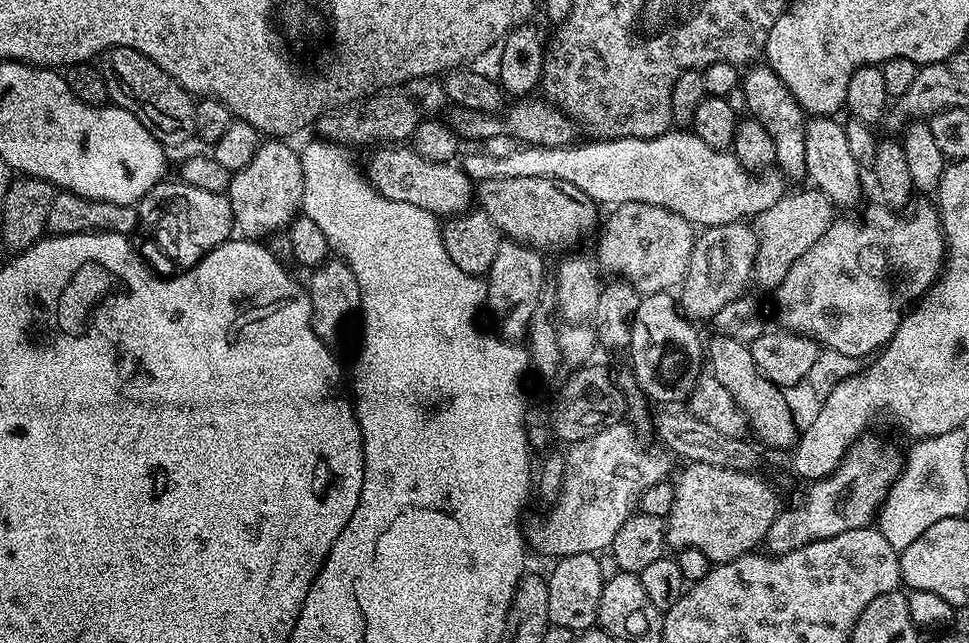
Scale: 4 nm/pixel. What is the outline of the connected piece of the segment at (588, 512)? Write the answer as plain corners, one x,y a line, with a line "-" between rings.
619,422
571,445
572,449
563,457
563,480
556,504
547,509
545,520
527,529
526,544
531,551
533,548
544,556
559,558
587,552
600,554
611,549
622,522
637,511
641,494
658,481
669,479
668,471
672,468
667,451
647,448
638,437
632,424

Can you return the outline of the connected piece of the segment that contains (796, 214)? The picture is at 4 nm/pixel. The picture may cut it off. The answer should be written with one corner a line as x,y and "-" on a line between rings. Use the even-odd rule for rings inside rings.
815,188
788,192
768,210
760,211
753,217
752,224
759,238
758,254
754,271
755,283
768,290
774,290
786,278
786,273
798,260
818,242
834,219
834,205
-
833,212
833,213
832,213

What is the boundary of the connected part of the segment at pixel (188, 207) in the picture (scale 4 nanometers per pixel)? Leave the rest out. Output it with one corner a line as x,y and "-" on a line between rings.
183,182
168,183
155,184
147,195
149,201
160,200
164,196
164,209
156,220
156,232
160,235
160,244
165,254
174,263
180,264
176,266
181,269
192,268
203,256
210,254
210,250
233,239
232,207
225,193
198,190
198,186

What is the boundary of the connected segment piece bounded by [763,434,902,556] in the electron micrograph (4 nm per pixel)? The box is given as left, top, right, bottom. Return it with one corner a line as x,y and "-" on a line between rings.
872,435
861,436
830,475
809,483
808,493
801,504
796,504
785,512
784,509
777,511
770,530
763,538
771,555
781,556
810,542
834,538
834,534
846,534
846,530
866,528
873,523
888,491
899,477
902,452
896,448
887,448
878,437

